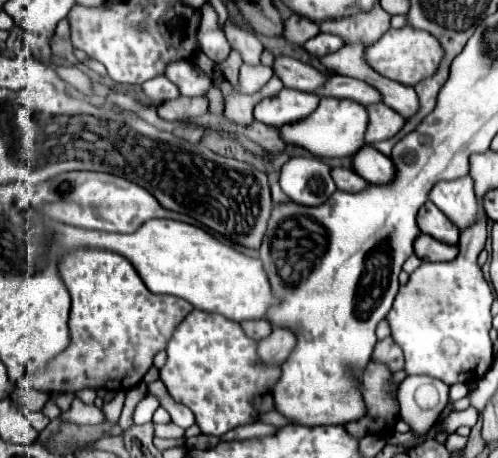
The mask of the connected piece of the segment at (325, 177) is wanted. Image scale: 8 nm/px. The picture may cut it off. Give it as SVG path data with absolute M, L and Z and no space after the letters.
M297 156L281 168L281 190L303 206L321 206L337 190L329 166L315 156Z

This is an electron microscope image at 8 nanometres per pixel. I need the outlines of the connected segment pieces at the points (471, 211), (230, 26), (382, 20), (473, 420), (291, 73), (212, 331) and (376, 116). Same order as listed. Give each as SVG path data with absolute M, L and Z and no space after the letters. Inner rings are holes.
M471 176L435 184L429 200L437 204L437 208L441 208L459 230L465 230L465 226L473 226L473 222L477 222L477 200Z
M227 18L223 30L225 30L225 36L227 36L231 48L235 48L235 50L241 52L243 62L259 64L259 56L261 56L263 44L261 44L259 38L253 34L253 30L249 30L249 28L245 28L245 26L239 26L239 24L233 22L231 18Z
M375 6L367 14L339 18L339 20L327 20L321 22L321 32L337 34L339 38L345 38L345 44L357 44L361 42L363 48L369 48L371 42L377 42L387 30L391 22L391 14L387 14L381 6Z
M473 407L467 408L467 410L453 410L447 418L445 418L445 430L449 434L453 434L459 426L475 426L477 424L477 418L479 418L479 412Z
M275 56L273 72L275 72L275 76L279 76L279 80L287 88L301 90L301 92L315 92L325 82L323 72L319 72L317 68L303 64L295 58L289 58L289 56Z
M193 310L175 330L173 338L167 344L167 364L163 366L163 384L167 386L169 394L173 396L175 402L185 404L193 414L195 422L201 428L203 434L211 436L223 436L225 432L233 430L235 426L241 424L251 424L257 422L259 418L255 416L257 412L251 406L251 400L255 394L271 392L273 384L277 382L281 368L265 368L261 366L257 358L257 342L247 338L241 326L221 314L209 314L201 310Z
M385 104L365 106L365 110L369 114L369 126L365 130L367 144L375 144L379 140L393 138L405 124L405 118Z

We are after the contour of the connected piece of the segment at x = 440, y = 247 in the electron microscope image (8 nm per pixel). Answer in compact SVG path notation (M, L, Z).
M419 234L415 238L415 244L413 244L413 250L415 250L415 256L421 258L423 262L449 262L457 256L457 246L451 246L451 244L443 244L427 234Z

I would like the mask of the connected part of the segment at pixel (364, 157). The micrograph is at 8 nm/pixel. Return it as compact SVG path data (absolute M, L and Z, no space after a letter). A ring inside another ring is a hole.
M363 146L355 156L351 156L351 168L355 168L355 172L369 184L387 184L395 176L391 158L373 146Z

